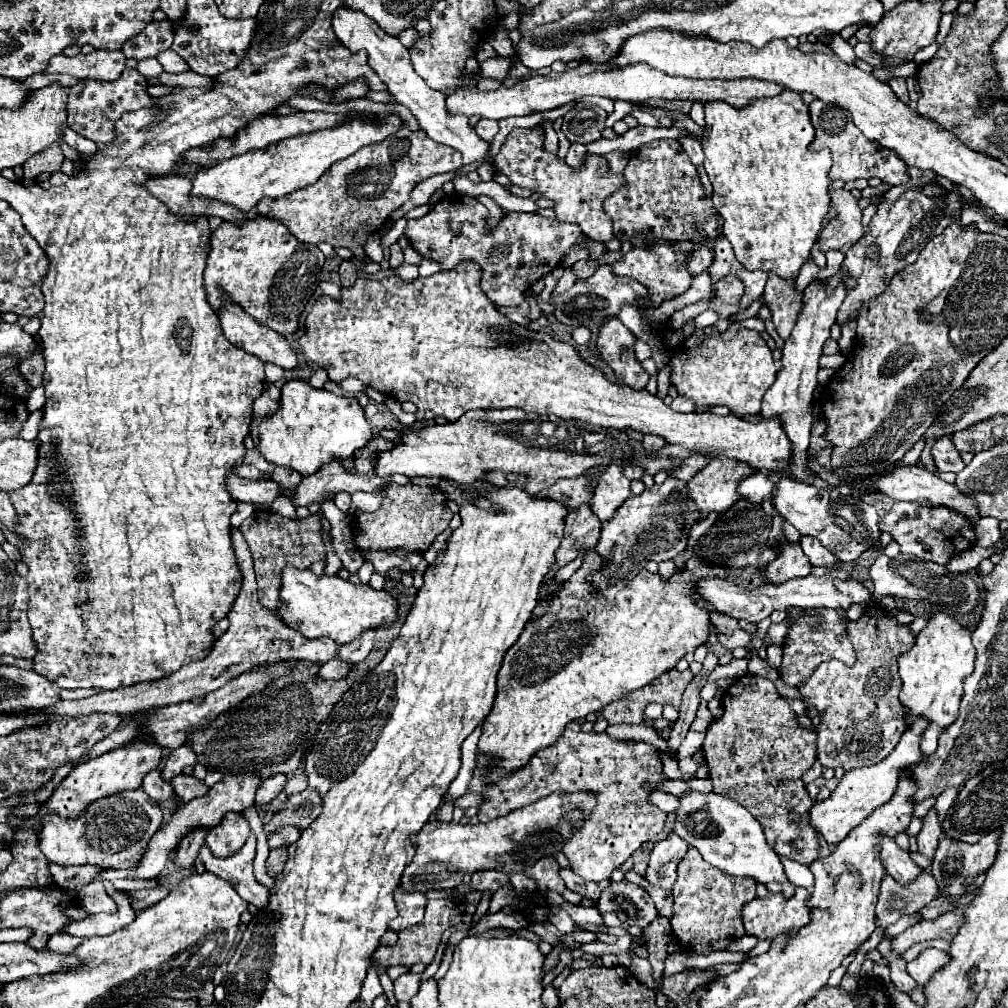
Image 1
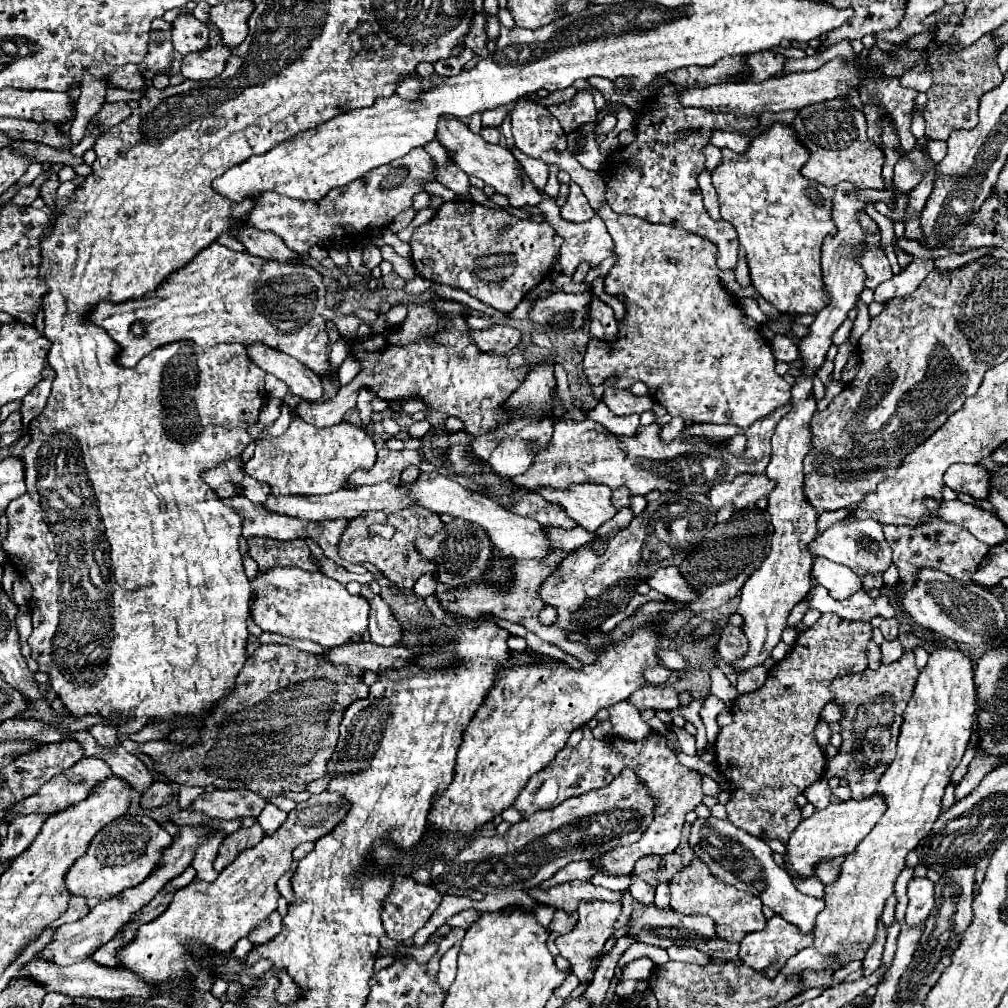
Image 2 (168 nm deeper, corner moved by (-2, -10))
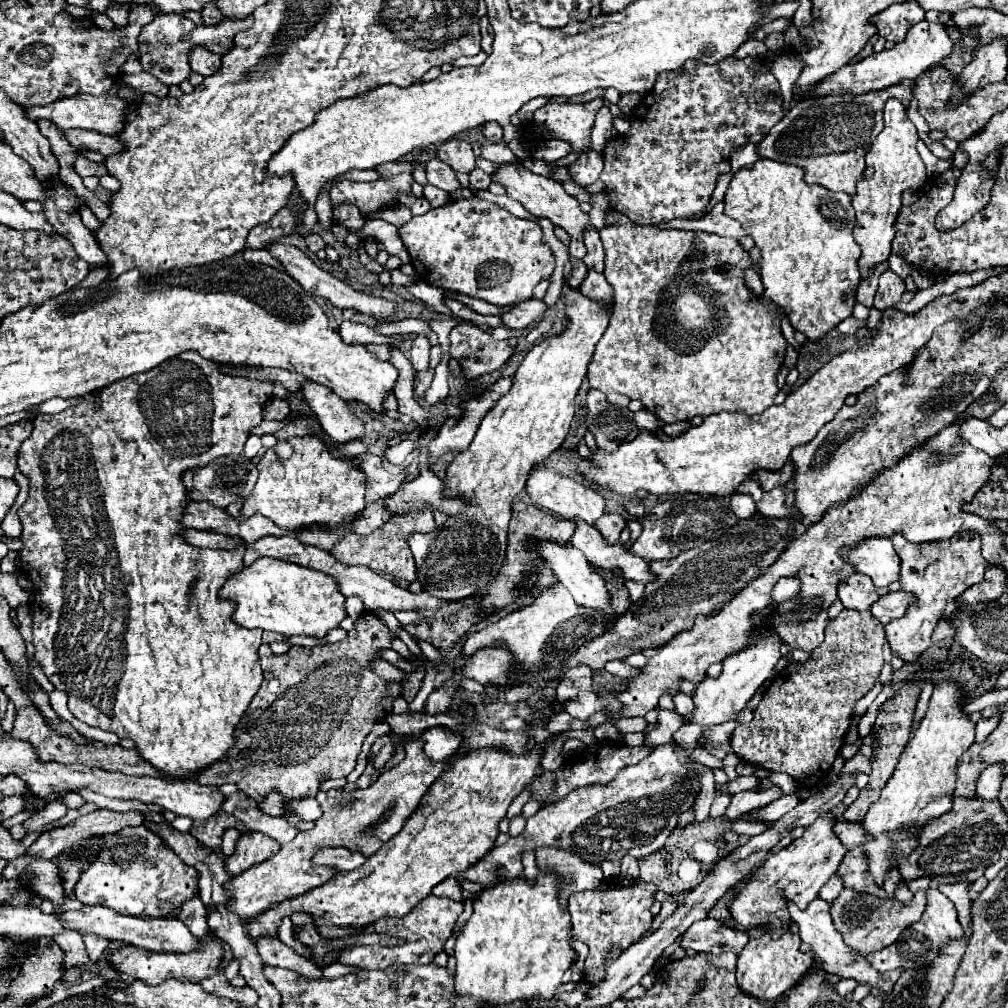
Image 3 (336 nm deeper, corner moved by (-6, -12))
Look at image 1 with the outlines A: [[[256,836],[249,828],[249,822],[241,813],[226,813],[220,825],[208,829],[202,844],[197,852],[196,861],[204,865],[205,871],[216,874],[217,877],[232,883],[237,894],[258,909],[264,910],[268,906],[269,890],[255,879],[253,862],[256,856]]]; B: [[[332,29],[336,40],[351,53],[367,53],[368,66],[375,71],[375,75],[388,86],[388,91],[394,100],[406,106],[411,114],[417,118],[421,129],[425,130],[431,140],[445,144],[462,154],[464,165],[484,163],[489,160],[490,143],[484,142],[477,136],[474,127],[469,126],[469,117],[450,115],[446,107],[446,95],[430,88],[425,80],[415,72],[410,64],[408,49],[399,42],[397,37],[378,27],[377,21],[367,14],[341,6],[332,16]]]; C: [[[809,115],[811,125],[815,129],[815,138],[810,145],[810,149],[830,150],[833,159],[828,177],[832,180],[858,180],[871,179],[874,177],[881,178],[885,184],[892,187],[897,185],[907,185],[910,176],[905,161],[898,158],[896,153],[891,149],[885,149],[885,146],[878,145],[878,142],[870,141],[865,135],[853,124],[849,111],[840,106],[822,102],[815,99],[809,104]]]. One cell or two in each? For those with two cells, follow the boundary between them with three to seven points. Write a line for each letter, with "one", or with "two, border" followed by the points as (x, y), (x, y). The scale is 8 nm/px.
A: two, border (251, 832), (244, 844), (232, 855), (226, 857), (217, 857), (204, 843)
B: one
C: one

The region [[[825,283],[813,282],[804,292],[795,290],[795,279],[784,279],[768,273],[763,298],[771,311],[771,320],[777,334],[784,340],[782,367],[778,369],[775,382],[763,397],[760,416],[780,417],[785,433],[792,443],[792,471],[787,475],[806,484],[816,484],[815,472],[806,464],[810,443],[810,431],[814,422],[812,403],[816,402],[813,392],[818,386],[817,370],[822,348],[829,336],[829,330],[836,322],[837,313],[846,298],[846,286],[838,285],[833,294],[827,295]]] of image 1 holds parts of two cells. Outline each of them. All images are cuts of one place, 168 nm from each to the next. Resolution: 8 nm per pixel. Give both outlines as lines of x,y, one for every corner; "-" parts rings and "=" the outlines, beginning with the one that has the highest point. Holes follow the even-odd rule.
768,273
763,298
771,311
771,320
782,340
789,338
804,304
803,292
795,290
795,279
=
813,282
803,292
804,304
798,314
795,327
782,350
782,367
778,369
775,382
763,397
760,416
764,418
780,417
785,433
792,443
792,471
787,475
806,484
816,484
815,472
806,464
810,443
810,431
814,422
812,403
816,402
813,392
818,386
817,370
822,348
829,336
829,330
836,322
837,313
846,298
846,286
838,285
833,294
827,295
825,283

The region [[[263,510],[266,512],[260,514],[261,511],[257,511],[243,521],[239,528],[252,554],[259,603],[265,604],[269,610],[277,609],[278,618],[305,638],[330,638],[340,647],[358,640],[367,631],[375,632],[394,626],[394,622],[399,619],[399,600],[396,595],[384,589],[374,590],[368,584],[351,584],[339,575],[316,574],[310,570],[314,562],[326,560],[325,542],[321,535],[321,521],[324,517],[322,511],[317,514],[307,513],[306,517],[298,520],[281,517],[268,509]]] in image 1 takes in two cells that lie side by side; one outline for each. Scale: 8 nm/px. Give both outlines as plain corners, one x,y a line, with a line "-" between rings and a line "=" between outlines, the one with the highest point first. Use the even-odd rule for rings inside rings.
268,509
263,514
261,511
249,516
239,530
243,533
249,551
252,554
254,571
256,572
257,594
259,603
265,604
269,610
276,610
282,606
281,581
282,571
287,566
294,566
299,570
310,569
314,562
326,560
325,542
322,538
321,521
324,515
307,513
301,519
281,517
=
287,566
282,571
282,606
278,607
278,618
297,630
305,638
330,638
340,647
350,644
367,631
389,629
399,619
399,600
387,590
374,590
368,584
351,584
339,575
316,574
310,569
299,570

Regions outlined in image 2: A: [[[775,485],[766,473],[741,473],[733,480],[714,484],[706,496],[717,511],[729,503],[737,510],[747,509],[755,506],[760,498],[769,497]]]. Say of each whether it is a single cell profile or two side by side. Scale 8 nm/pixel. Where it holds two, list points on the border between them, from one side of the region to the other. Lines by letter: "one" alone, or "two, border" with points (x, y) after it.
A: one

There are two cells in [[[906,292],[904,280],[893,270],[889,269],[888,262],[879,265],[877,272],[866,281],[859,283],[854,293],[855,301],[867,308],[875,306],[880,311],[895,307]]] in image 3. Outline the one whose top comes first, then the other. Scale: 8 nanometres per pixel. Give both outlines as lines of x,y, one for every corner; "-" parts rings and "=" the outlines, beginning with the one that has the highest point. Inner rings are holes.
887,261
879,265
877,272
872,277
858,284
858,288
854,293
856,302
867,306
867,308
874,306
875,293
878,292
878,277
886,269
889,269
=
886,269
878,277
878,292
875,293
874,306
880,311
895,307
906,292
904,280
893,270

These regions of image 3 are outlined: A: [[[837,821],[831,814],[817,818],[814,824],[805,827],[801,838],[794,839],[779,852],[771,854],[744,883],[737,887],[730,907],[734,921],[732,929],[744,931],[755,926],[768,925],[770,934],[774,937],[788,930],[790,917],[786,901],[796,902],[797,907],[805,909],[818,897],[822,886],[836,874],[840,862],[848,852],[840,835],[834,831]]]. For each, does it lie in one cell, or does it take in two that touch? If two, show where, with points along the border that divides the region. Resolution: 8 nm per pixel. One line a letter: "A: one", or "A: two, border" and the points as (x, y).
A: one

